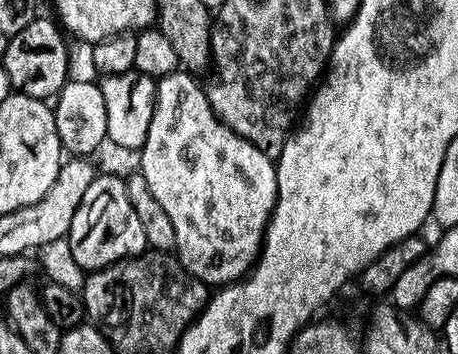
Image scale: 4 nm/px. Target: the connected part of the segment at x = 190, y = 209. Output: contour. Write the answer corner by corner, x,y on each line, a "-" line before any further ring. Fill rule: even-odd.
184,68
172,70
167,76
156,79
157,91
155,92
155,112
151,116
151,126
147,128
147,140
142,144
139,151
141,157
141,166
139,173
143,180
147,180
147,188
151,188
151,196
159,200
159,205
163,212
171,219
171,224
175,228
175,257
180,262
181,267
191,276
195,276
199,281
204,282
210,288
220,288
229,285
230,282
240,282
250,270
253,269
253,263
257,260
257,255
261,252
261,241
265,239
265,229
269,223
271,212
275,208
277,199
277,167
274,159
268,158
255,144
243,140
231,128
227,128
215,116
211,108
209,98
205,95
205,89
202,83
197,83
192,73

